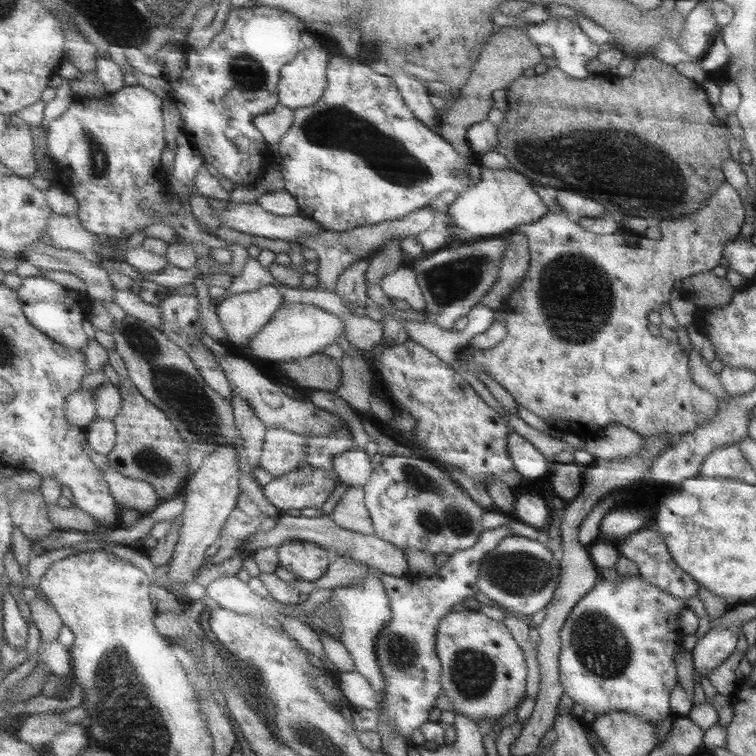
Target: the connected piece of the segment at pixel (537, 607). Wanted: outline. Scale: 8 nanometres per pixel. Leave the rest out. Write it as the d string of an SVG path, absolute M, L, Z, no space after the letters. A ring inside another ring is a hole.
M519 535L506 537L481 561L478 586L490 600L514 612L532 616L547 606L558 588L561 567L557 555L548 549L544 539L532 540Z

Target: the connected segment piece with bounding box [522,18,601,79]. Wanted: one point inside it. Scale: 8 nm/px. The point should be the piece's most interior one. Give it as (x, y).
(572, 47)

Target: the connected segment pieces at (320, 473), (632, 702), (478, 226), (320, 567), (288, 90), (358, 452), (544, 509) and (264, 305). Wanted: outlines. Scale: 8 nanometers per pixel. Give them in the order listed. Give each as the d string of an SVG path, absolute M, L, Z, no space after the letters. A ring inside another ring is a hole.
M312 465L278 477L265 487L270 502L283 511L313 508L322 512L339 478L331 470Z
M619 574L615 580L601 577L592 590L576 603L560 631L559 669L566 694L570 695L574 703L583 706L586 712L591 711L596 717L626 712L652 721L658 734L656 748L662 746L668 738L672 722L678 718L669 701L672 690L679 685L674 656L683 644L680 619L687 607L684 601L675 599L642 575L626 578Z
M481 166L482 179L468 192L458 196L449 209L449 216L460 229L457 236L467 242L513 233L521 225L538 221L546 214L548 206L534 191L530 179L515 169L494 170Z
M302 539L287 540L280 548L281 564L300 580L318 581L329 572L335 557L326 547Z
M320 45L304 49L283 69L281 104L295 110L316 106L329 88L332 59Z
M360 448L337 454L334 463L339 478L348 486L365 488L375 471L373 455L373 450Z
M523 487L515 491L516 508L514 518L523 523L527 523L540 530L550 524L552 512L544 496L532 493L528 487Z
M276 285L258 291L228 296L218 301L218 306L219 317L229 334L229 341L235 344L236 348L243 348L243 346L248 346L252 339L273 321L276 313L286 306L286 299L279 286Z

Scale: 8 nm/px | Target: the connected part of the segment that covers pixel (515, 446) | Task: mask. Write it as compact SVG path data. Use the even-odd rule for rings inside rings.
M516 431L510 432L508 436L508 451L516 469L525 480L532 481L550 473L552 464L531 442Z

